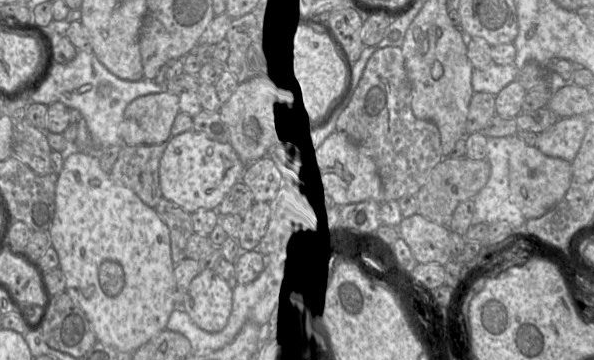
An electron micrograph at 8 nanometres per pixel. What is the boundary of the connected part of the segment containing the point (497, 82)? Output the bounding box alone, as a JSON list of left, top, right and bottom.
[472,63,519,95]

